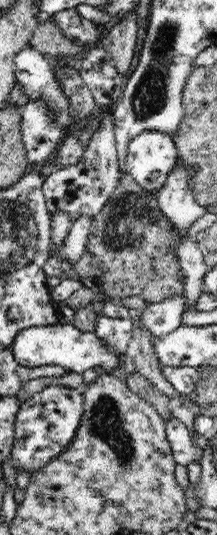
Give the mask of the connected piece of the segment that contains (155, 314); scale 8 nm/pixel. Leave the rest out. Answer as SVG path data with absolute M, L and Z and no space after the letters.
M175 294L159 303L149 304L139 312L141 324L149 330L154 337L163 337L172 330L181 326L181 315L186 311L185 294Z

